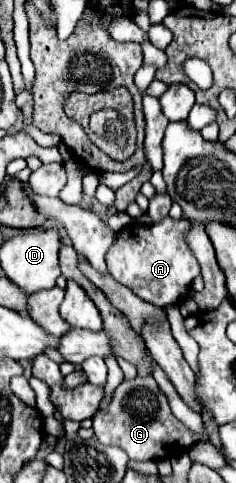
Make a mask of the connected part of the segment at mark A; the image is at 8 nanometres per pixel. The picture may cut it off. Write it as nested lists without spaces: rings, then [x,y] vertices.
[[[164,217],[154,225],[132,223],[124,227],[116,235],[112,249],[106,253],[110,275],[118,283],[132,289],[134,295],[156,307],[164,309],[170,303],[182,303],[190,293],[192,281],[200,275],[200,265],[186,243],[188,231],[190,223],[186,219],[174,221],[172,217]]]

